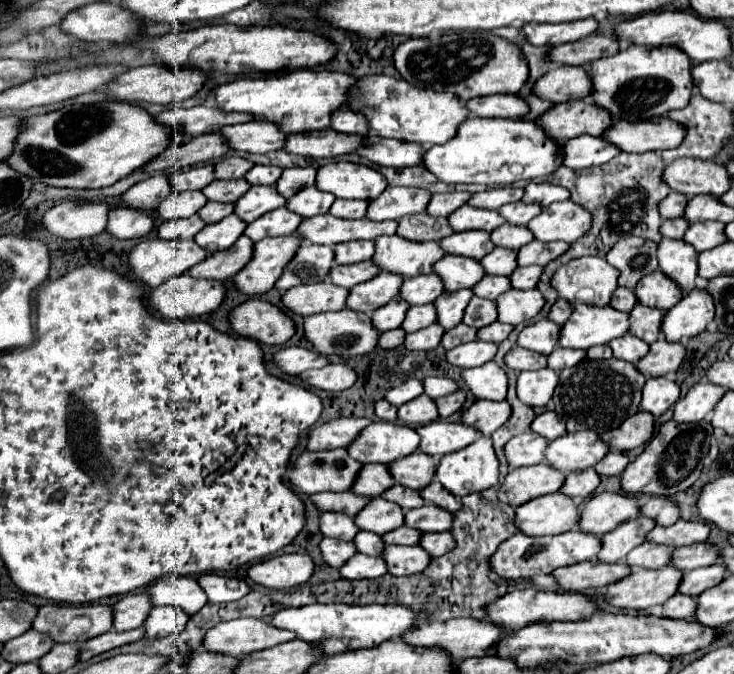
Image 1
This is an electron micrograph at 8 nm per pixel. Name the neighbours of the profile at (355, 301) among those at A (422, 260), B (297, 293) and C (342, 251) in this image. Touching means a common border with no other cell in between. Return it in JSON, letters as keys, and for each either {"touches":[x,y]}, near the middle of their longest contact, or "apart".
{"A":{"touches":[392,272]},"B":{"touches":[346,299]},"C":"apart"}

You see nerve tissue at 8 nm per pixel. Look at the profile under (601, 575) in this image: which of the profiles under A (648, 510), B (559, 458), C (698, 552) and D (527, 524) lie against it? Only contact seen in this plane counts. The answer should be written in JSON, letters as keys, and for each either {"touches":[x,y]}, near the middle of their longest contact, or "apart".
{"A":"apart","B":"apart","C":"apart","D":"apart"}

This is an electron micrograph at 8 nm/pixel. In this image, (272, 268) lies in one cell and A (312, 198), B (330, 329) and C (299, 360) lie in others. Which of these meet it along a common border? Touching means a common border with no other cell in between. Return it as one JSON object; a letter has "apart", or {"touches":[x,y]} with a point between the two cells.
{"A":"apart","B":"apart","C":"apart"}

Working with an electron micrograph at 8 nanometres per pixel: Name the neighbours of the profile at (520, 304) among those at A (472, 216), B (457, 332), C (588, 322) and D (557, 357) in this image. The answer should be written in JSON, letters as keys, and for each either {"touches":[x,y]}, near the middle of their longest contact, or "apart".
{"A":"apart","B":"apart","C":"apart","D":"apart"}

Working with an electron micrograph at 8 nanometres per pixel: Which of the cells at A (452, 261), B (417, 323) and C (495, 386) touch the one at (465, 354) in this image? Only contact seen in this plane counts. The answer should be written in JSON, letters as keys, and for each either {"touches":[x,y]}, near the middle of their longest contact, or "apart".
{"A":"apart","B":"apart","C":{"touches":[478,365]}}

